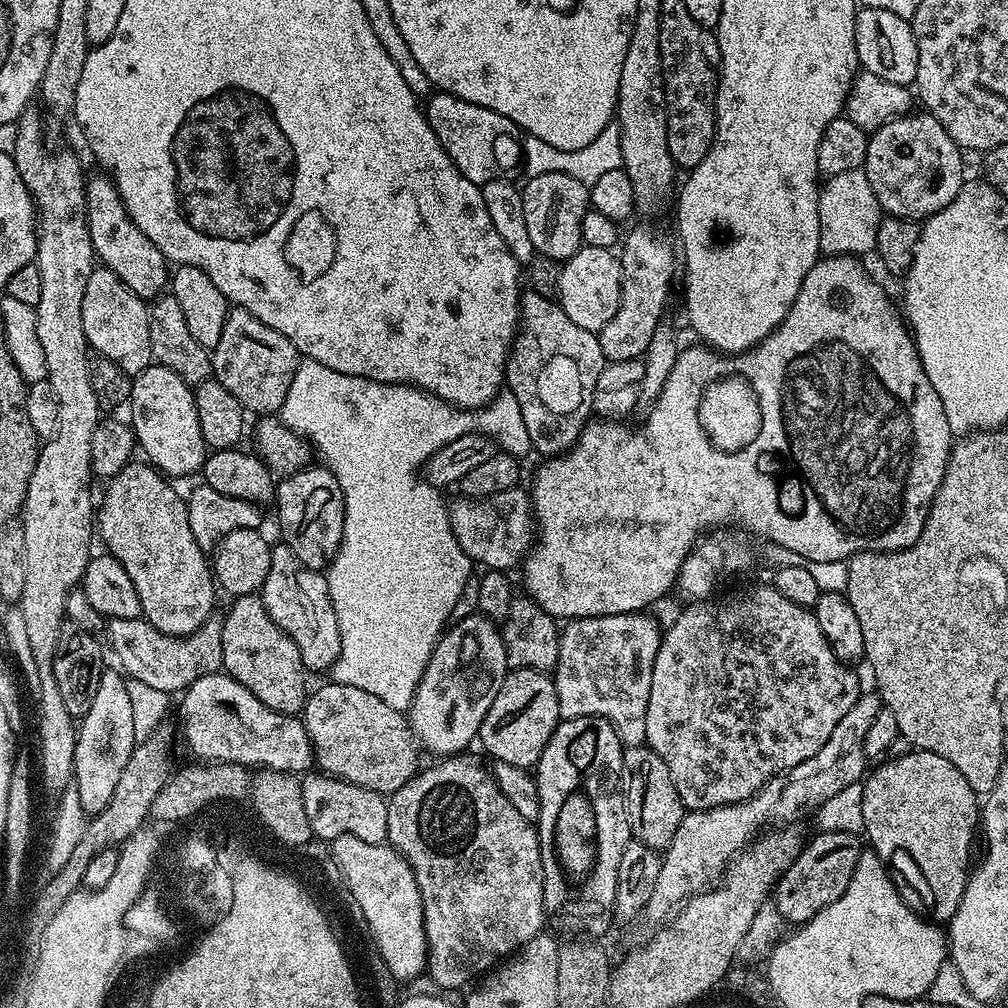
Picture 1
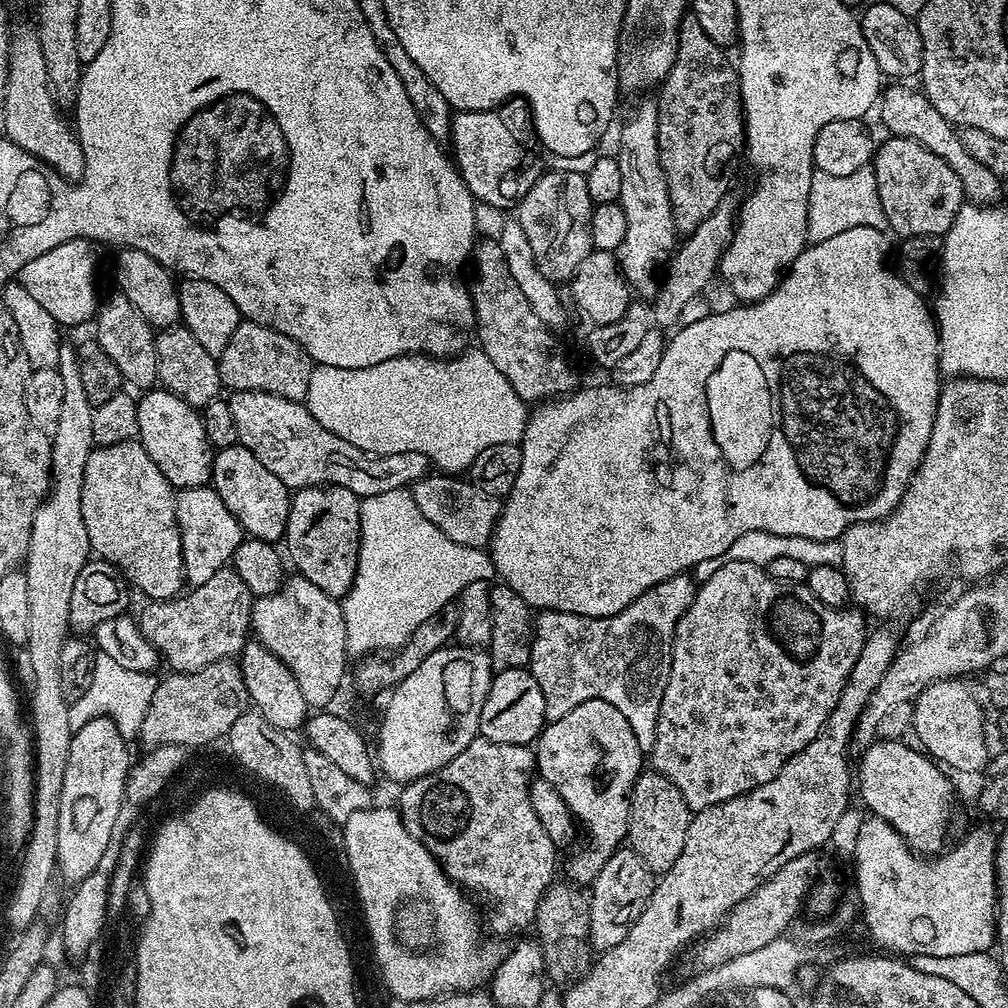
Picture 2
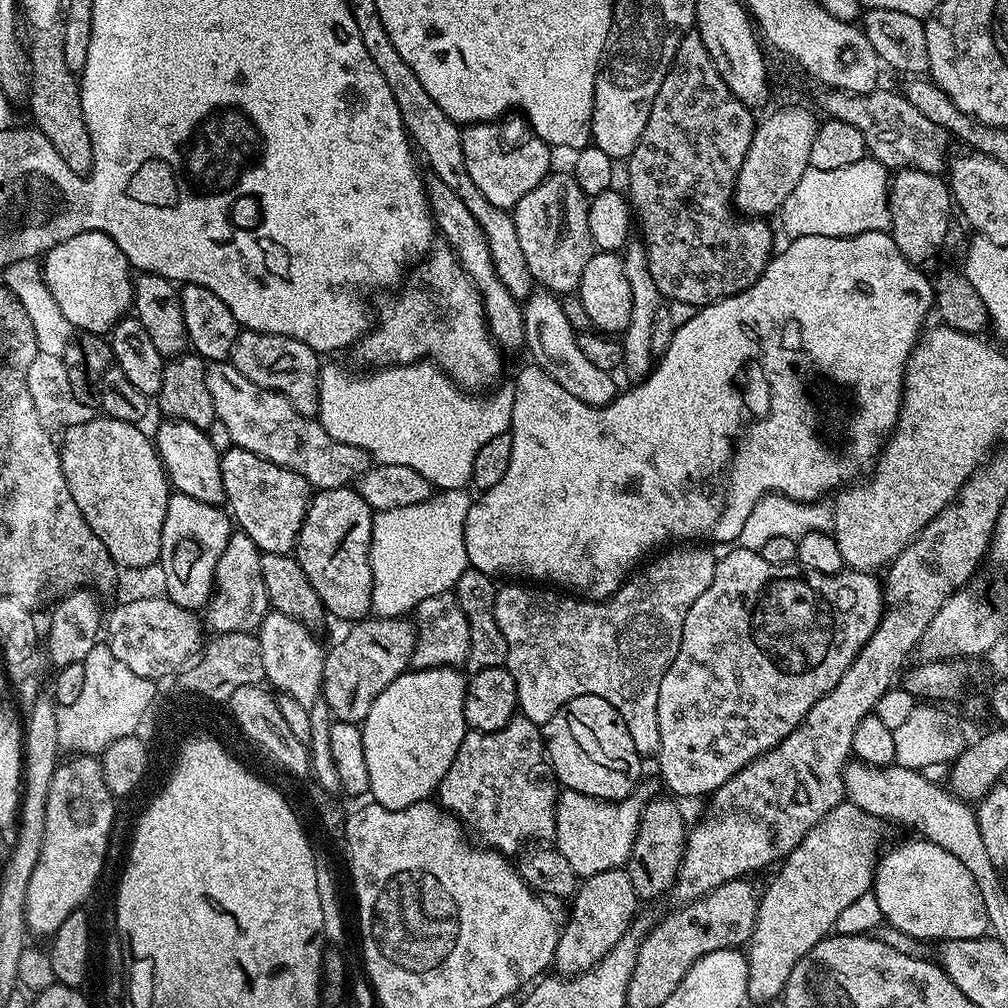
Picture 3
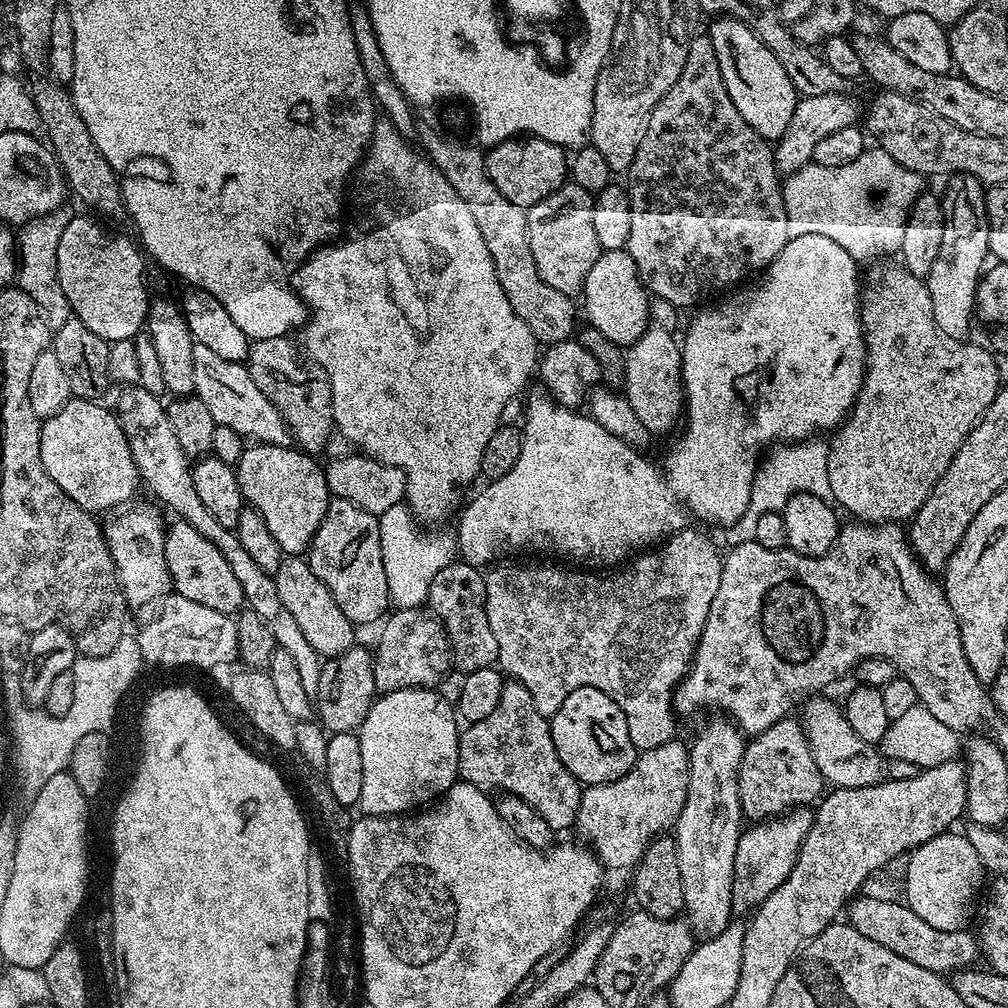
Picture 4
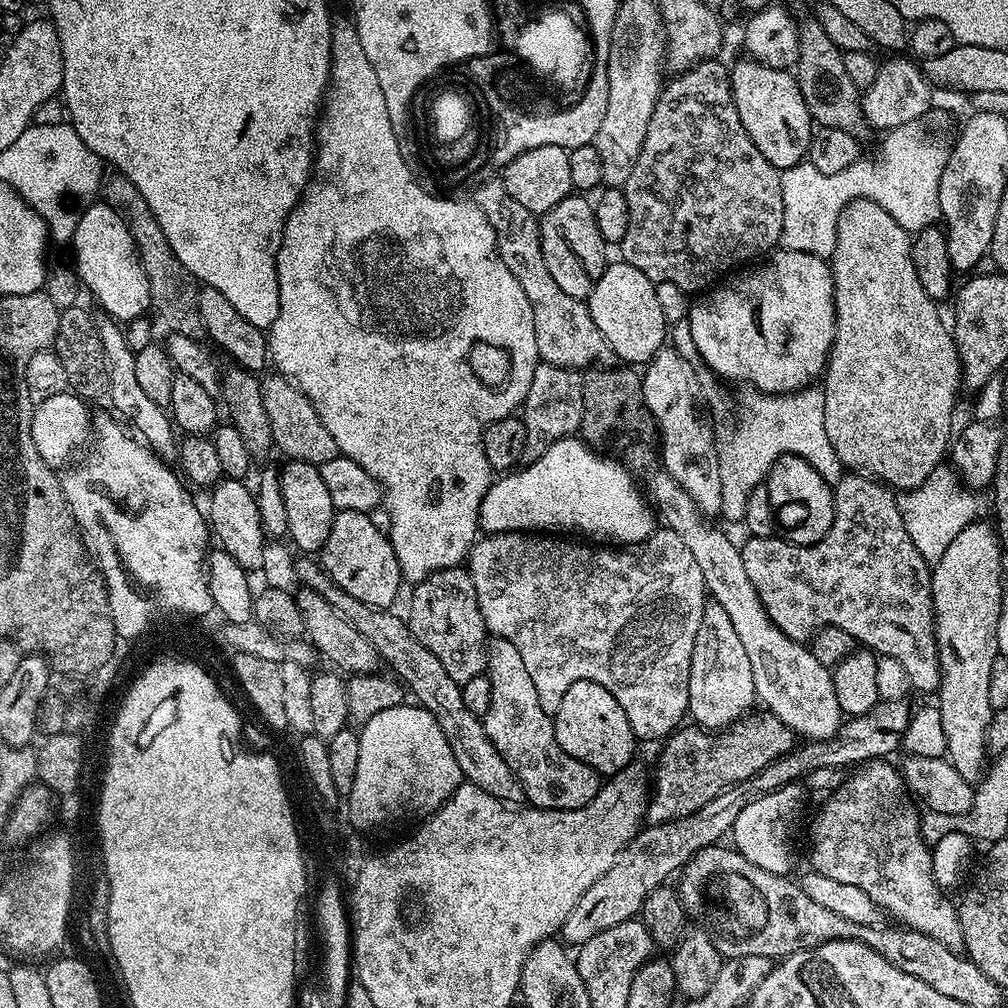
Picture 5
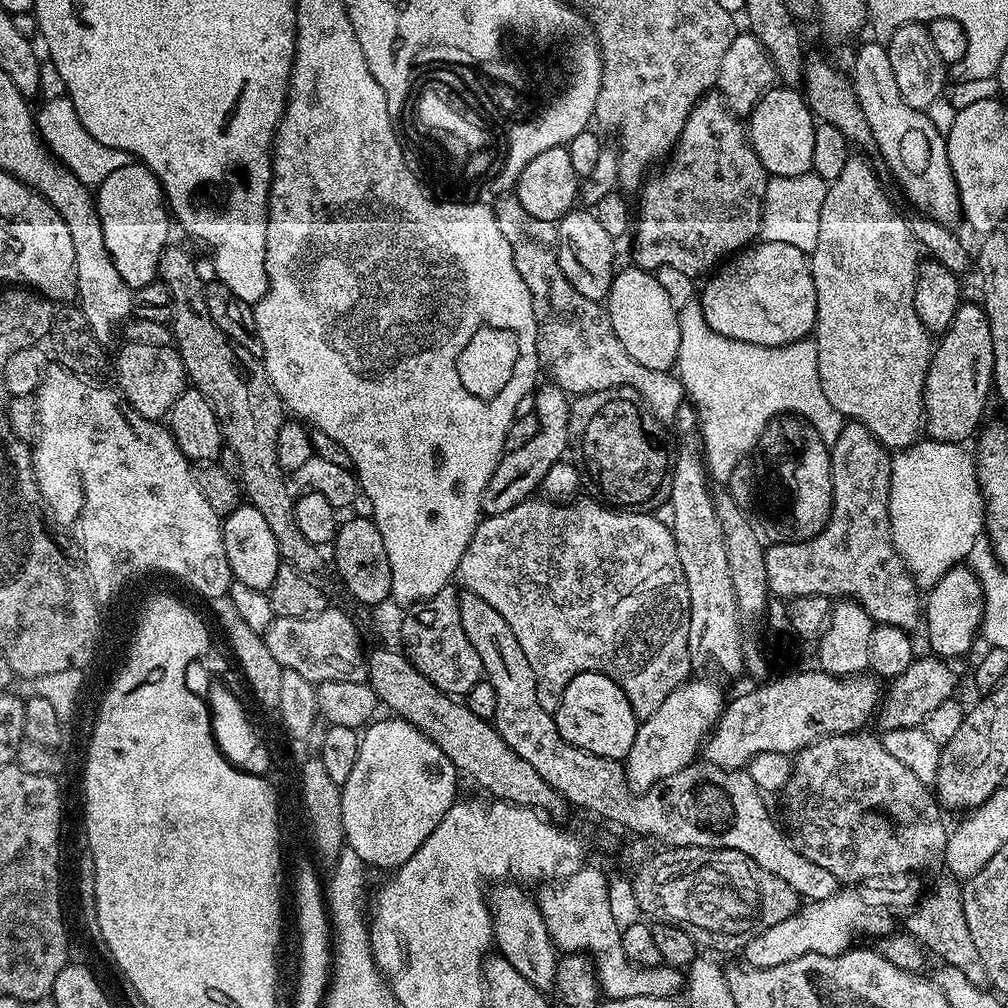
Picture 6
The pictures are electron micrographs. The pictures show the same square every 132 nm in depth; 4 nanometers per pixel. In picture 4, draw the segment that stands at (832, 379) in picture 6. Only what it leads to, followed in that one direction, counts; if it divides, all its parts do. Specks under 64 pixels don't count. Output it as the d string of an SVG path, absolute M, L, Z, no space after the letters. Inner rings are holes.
M899 263L888 264L885 268L876 268L872 273L867 273L866 283L862 288L860 298L860 325L864 327L864 381L860 387L860 393L856 395L856 404L848 413L847 420L835 429L834 435L828 444L828 473L830 474L831 499L841 509L849 512L849 517L860 522L870 524L890 524L893 522L908 522L916 515L916 511L926 502L926 498L934 490L938 478L946 474L946 466L958 454L958 446L962 446L964 439L974 430L974 426L980 421L980 416L994 402L1002 381L999 378L996 357L983 344L972 344L968 340L955 340L947 337L938 328L934 320L933 307L930 302L930 294L927 293L927 286L921 277L910 274Z

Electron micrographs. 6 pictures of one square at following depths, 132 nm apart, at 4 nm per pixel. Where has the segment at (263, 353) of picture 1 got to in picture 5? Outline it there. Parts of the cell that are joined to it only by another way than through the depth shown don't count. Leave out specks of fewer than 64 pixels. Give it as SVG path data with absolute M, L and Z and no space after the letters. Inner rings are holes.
M271 375L263 377L262 402L266 406L266 418L270 422L275 451L277 453L280 451L288 460L310 462L317 466L339 456L338 442L334 442L330 430L322 426L322 418L318 418L318 410L314 410L310 398L306 398L304 391L287 376Z

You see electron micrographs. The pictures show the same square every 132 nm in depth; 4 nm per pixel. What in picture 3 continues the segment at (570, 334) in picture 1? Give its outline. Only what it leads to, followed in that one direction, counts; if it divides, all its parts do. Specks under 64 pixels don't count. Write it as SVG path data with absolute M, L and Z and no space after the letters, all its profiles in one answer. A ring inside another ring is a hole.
M429 175L426 180L428 189L428 204L432 209L432 218L437 229L444 231L447 245L456 253L456 259L464 268L464 273L476 284L480 292L480 301L484 304L484 321L488 323L488 331L497 345L505 351L522 348L525 345L524 337L524 309L521 301L515 300L502 286L502 278L498 278L498 270L494 270L494 262L490 258L490 246L486 246L486 234L482 226L478 226L474 214L466 210L466 205L442 178Z

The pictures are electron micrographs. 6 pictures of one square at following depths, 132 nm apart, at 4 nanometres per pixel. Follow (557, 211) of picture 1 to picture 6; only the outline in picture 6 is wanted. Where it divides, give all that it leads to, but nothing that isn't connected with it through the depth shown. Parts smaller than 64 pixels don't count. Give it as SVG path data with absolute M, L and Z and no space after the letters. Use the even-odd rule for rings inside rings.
M573 210L566 213L558 222L558 266L562 266L562 274L566 274L566 282L582 294L582 298L590 298L601 302L607 301L608 291L612 285L612 277L618 271L616 264L617 241L606 234L606 229L598 223L598 218L590 210Z

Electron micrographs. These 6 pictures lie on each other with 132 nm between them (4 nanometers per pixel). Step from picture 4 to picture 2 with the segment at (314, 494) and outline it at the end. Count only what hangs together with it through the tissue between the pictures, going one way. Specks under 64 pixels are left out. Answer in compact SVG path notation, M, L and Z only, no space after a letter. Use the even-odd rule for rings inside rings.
M243 444L226 446L213 455L210 487L222 502L226 502L226 510L238 518L241 528L251 539L283 541L292 501L290 489L275 474L270 474L270 470L266 470L266 466L262 466Z

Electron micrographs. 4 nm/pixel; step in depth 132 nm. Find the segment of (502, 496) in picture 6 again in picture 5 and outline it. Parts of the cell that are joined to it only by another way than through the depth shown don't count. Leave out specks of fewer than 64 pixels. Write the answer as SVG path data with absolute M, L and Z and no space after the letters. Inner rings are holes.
M537 363L534 379L522 405L522 419L526 426L526 446L522 457L524 464L534 462L554 446L554 442L572 438L579 433L582 422L583 375L577 369L553 364Z

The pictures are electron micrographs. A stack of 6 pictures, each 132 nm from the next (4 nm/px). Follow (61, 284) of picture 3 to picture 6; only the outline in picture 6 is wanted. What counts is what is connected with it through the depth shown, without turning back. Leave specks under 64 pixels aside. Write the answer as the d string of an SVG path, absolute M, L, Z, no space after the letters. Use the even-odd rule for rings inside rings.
M133 162L114 170L109 177L104 178L103 182L97 185L94 199L96 213L99 214L99 221L102 223L106 248L123 280L133 290L155 283L160 274L158 262L165 248L169 247L168 235L171 234L172 228L174 229L173 221L170 219L170 209L164 199L164 185L158 182L156 175L142 162Z

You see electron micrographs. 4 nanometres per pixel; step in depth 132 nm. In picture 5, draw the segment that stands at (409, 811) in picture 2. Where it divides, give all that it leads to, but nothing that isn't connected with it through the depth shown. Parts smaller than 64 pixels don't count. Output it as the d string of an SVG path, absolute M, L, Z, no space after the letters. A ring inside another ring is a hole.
M506 638L489 639L486 674L490 678L490 710L482 717L484 729L506 766L510 766L523 784L527 803L534 808L554 810L574 810L590 803L600 789L601 773L586 766L586 762L578 762L578 758L558 746L553 717L542 710L538 690L534 690L522 654Z

